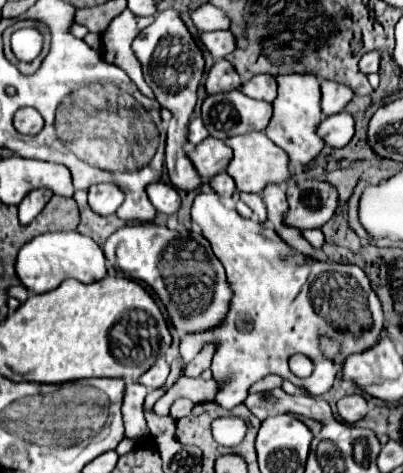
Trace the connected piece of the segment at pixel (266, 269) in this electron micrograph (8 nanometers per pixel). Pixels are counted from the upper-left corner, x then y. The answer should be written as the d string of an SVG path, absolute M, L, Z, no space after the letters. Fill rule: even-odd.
M200 192L192 204L192 220L202 228L202 236L210 242L216 258L226 268L226 276L232 282L234 290L234 306L230 308L230 316L226 318L226 324L222 328L216 328L214 332L200 332L194 336L184 336L180 341L180 374L184 377L183 369L206 346L212 344L216 348L212 358L212 374L218 382L218 392L214 396L214 402L222 408L230 410L238 406L246 396L254 382L262 380L268 374L278 374L280 378L290 380L294 386L304 388L312 396L320 396L328 392L334 384L334 360L326 356L326 352L320 348L320 338L328 336L334 340L340 348L340 356L346 358L350 354L360 354L378 344L384 330L384 312L380 306L380 300L376 292L370 286L368 276L362 268L356 264L342 264L342 262L330 262L330 260L316 260L314 256L306 256L294 248L290 248L286 242L280 240L280 236L260 224L242 218L236 210L230 210L222 204L220 196L214 192ZM292 354L306 354L314 362L314 372L308 378L296 378L288 370L288 358Z

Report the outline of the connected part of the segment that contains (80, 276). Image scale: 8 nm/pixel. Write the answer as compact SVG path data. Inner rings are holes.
M48 232L36 236L34 240L22 246L14 266L20 284L32 294L48 292L66 278L90 284L106 276L106 258L102 254L102 248L92 238L82 236L78 232Z

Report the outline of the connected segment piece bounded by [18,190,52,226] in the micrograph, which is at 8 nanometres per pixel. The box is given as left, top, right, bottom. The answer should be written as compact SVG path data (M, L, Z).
M36 190L36 192L30 192L20 204L18 204L18 220L22 226L30 224L40 212L42 208L46 206L48 198L50 198L50 190Z

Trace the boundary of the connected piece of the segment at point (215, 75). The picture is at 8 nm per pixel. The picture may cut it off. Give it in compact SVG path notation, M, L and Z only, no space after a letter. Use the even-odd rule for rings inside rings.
M218 60L214 62L214 66L210 68L208 76L206 76L206 94L216 94L216 92L226 92L226 90L234 90L240 86L240 76L238 72L234 72L232 64L226 60Z

